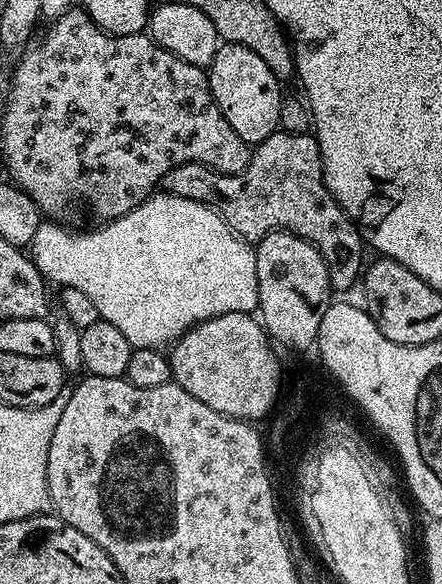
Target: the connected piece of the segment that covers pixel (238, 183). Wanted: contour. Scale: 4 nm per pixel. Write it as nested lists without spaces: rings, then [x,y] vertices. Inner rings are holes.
[[[310,133],[270,134],[266,140],[252,149],[249,164],[239,174],[221,174],[199,162],[187,162],[184,166],[174,166],[163,177],[161,186],[166,193],[176,194],[185,200],[193,200],[211,207],[226,220],[230,230],[235,231],[248,243],[258,243],[260,238],[273,233],[274,230],[287,230],[309,244],[313,244],[313,248],[317,248],[317,252],[321,252],[325,260],[332,291],[347,290],[354,282],[356,285],[360,281],[361,267],[364,265],[363,250],[365,251],[360,227],[340,208],[337,200],[329,192],[323,179],[323,161],[319,151],[319,141]]]

